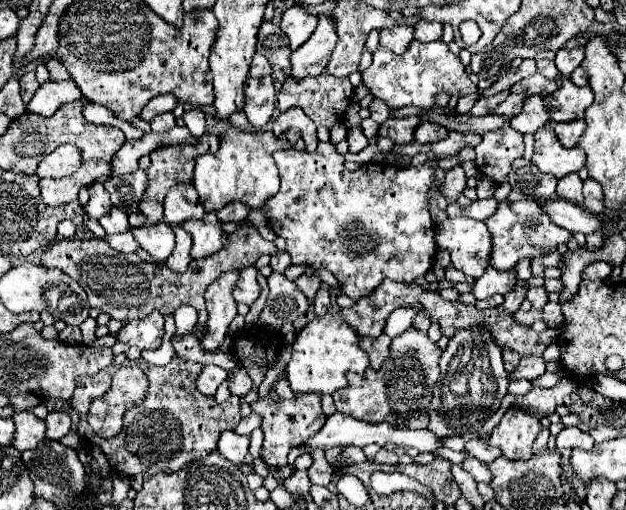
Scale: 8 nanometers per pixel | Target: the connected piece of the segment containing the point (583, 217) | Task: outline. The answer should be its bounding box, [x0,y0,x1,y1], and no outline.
[541,199,603,235]

